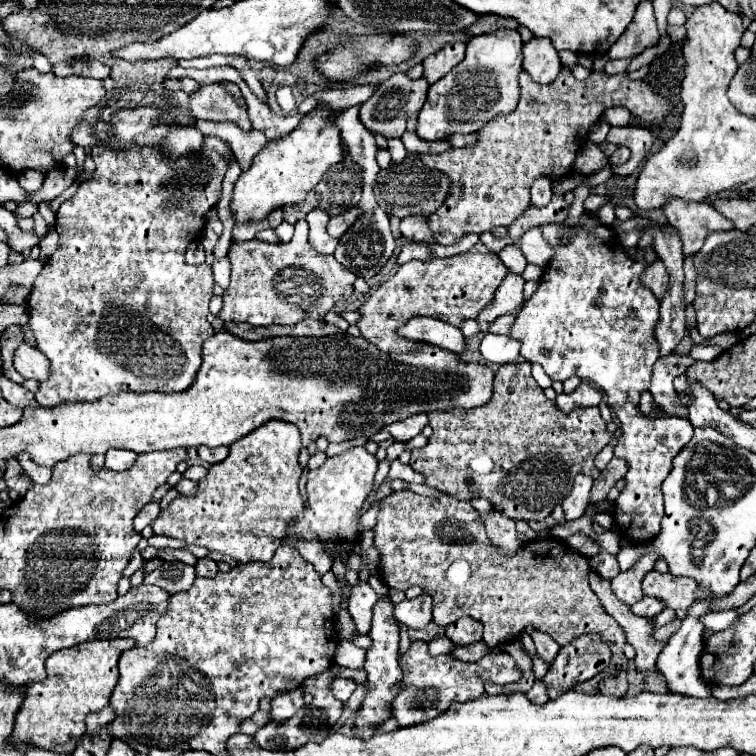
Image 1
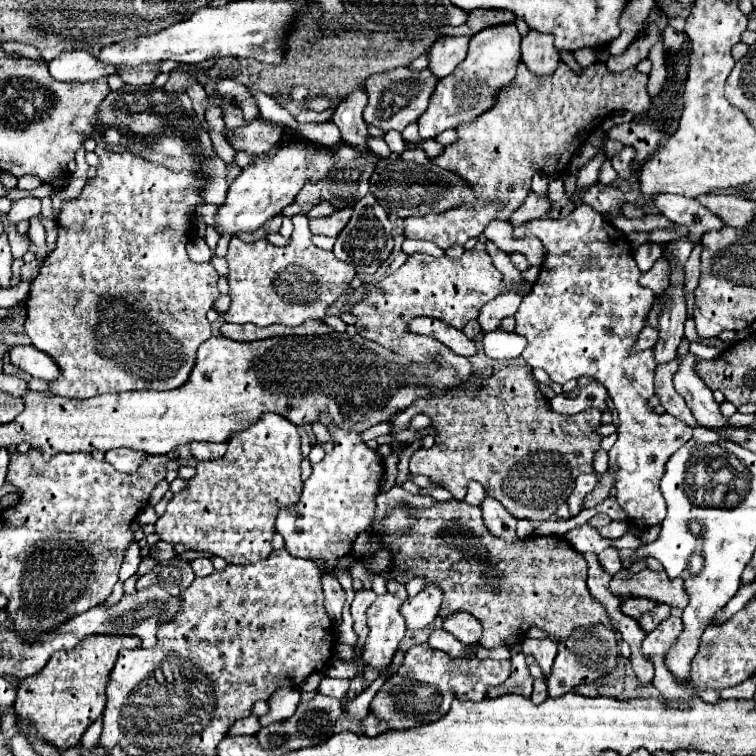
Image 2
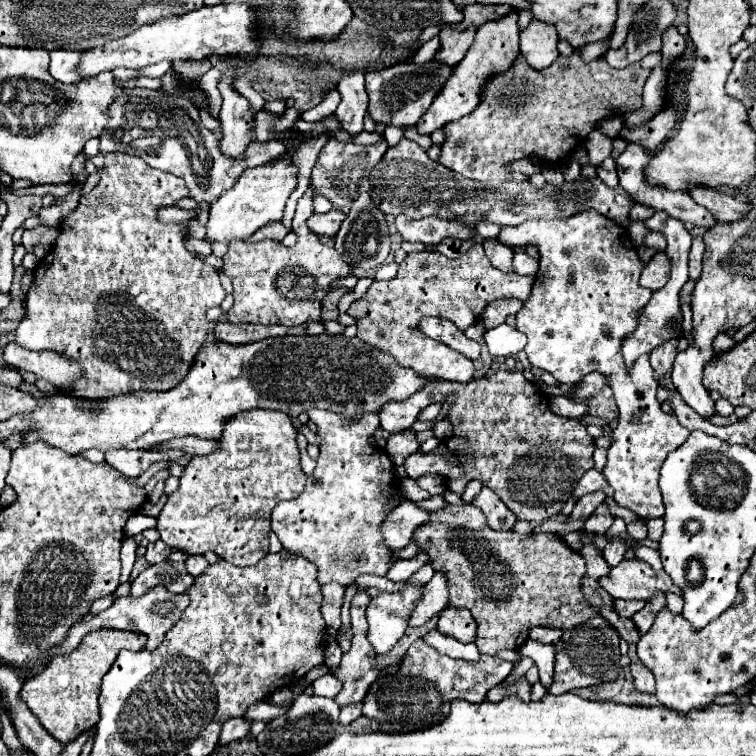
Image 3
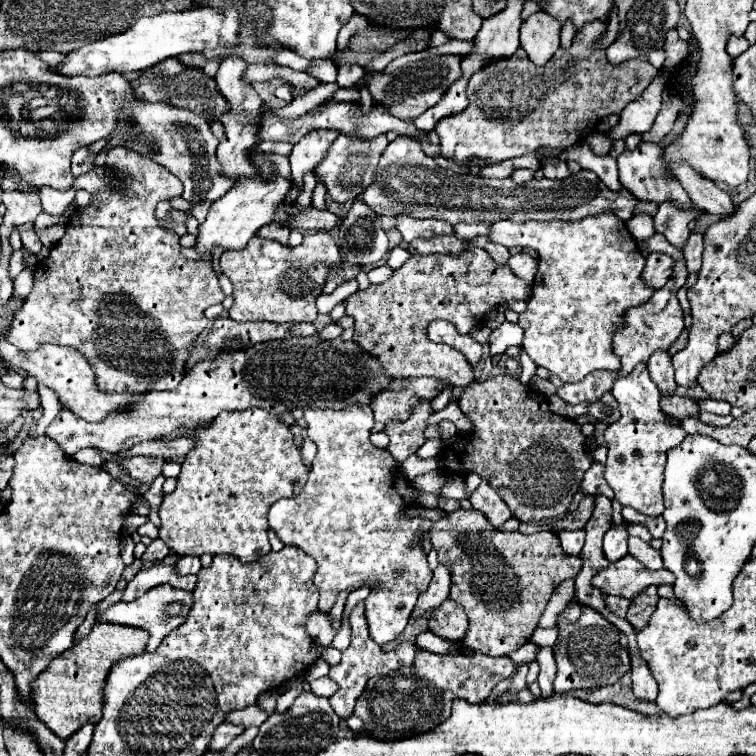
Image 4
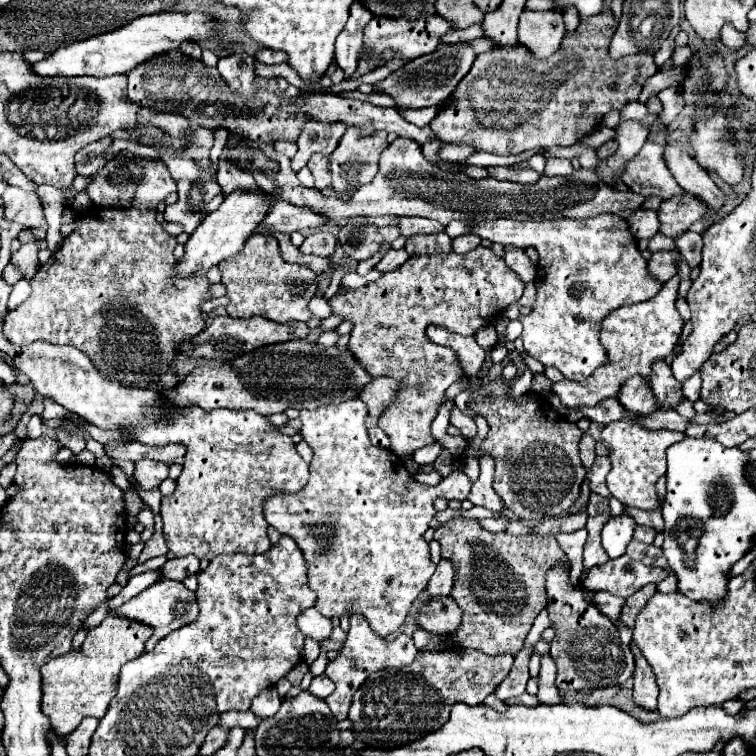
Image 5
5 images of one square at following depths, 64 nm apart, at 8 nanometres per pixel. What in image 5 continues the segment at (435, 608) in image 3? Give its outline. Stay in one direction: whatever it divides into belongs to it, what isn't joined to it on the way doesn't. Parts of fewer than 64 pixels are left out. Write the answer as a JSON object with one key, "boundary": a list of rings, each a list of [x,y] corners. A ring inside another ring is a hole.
{"boundary":[[[440,560],[436,566],[436,572],[432,574],[432,580],[428,582],[428,596],[436,598],[436,596],[448,596],[454,584],[454,564],[452,560]]]}

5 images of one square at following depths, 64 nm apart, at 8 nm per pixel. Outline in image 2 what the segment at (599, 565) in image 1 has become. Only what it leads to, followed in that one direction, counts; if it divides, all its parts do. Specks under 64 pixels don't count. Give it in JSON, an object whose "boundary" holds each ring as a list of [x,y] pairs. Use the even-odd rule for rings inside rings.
{"boundary":[[[608,548],[604,552],[598,554],[598,560],[602,564],[602,568],[610,574],[616,574],[620,568],[622,568],[622,560],[618,556],[618,548]]]}

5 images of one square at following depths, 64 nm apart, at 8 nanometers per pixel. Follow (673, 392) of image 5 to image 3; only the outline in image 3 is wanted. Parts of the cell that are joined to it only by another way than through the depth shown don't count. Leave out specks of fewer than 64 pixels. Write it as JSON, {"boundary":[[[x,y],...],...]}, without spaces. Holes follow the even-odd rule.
{"boundary":[[[672,338],[670,342],[666,342],[660,348],[652,350],[650,364],[654,368],[654,378],[656,380],[660,380],[662,374],[666,374],[666,372],[672,370],[672,362],[676,358],[676,342],[678,342],[678,338]]]}

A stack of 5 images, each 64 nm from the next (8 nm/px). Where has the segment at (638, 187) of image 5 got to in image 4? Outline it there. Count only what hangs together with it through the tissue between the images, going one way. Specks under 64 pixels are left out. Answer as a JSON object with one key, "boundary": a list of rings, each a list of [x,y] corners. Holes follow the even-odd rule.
{"boundary":[[[642,142],[636,150],[632,152],[622,152],[618,156],[618,170],[620,170],[620,182],[626,190],[630,190],[638,200],[652,200],[652,202],[666,202],[672,200],[680,208],[692,208],[692,200],[688,198],[686,190],[680,186],[678,180],[672,180],[668,176],[668,168],[664,164],[664,146],[652,144],[652,142]]]}

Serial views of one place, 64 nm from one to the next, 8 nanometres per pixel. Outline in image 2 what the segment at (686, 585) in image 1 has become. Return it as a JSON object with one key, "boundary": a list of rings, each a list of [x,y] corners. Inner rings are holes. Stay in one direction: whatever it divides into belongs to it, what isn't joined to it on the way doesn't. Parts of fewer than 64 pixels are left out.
{"boundary":[[[620,568],[620,572],[610,580],[610,588],[620,598],[648,598],[680,608],[686,608],[688,604],[682,580],[670,580],[666,572],[654,572],[648,568],[638,574],[630,574],[628,568]]]}

